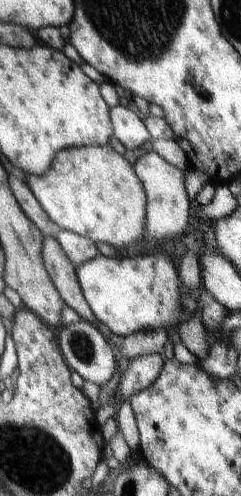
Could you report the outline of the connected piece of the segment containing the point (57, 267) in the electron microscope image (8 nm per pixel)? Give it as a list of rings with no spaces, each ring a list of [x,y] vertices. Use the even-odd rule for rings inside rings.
[[[52,236],[44,237],[41,252],[45,270],[49,273],[57,292],[65,301],[65,304],[71,306],[82,319],[97,327],[97,330],[100,330],[105,338],[111,336],[109,328],[101,321],[99,322],[99,319],[91,312],[89,305],[85,302],[77,280],[74,264],[65,256],[65,252],[63,252],[57,239]]]

